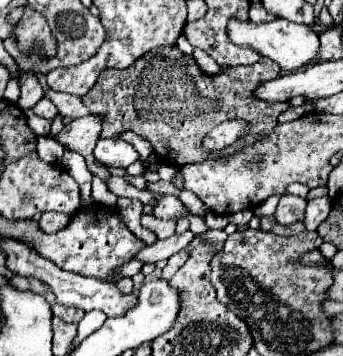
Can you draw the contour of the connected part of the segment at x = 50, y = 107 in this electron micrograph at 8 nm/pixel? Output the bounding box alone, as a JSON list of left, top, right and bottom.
[33,98,59,120]

